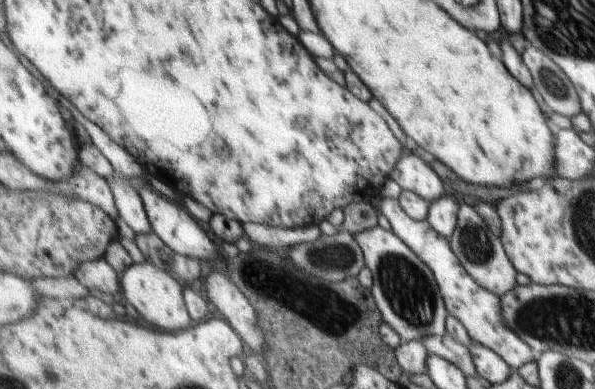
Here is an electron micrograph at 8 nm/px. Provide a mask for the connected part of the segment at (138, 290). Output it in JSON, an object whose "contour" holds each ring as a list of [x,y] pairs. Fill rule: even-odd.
{"contour":[[[153,262],[134,263],[121,278],[121,299],[128,300],[132,310],[138,310],[150,324],[168,332],[176,332],[190,327],[190,316],[186,301],[186,285],[171,272],[158,268]]]}

